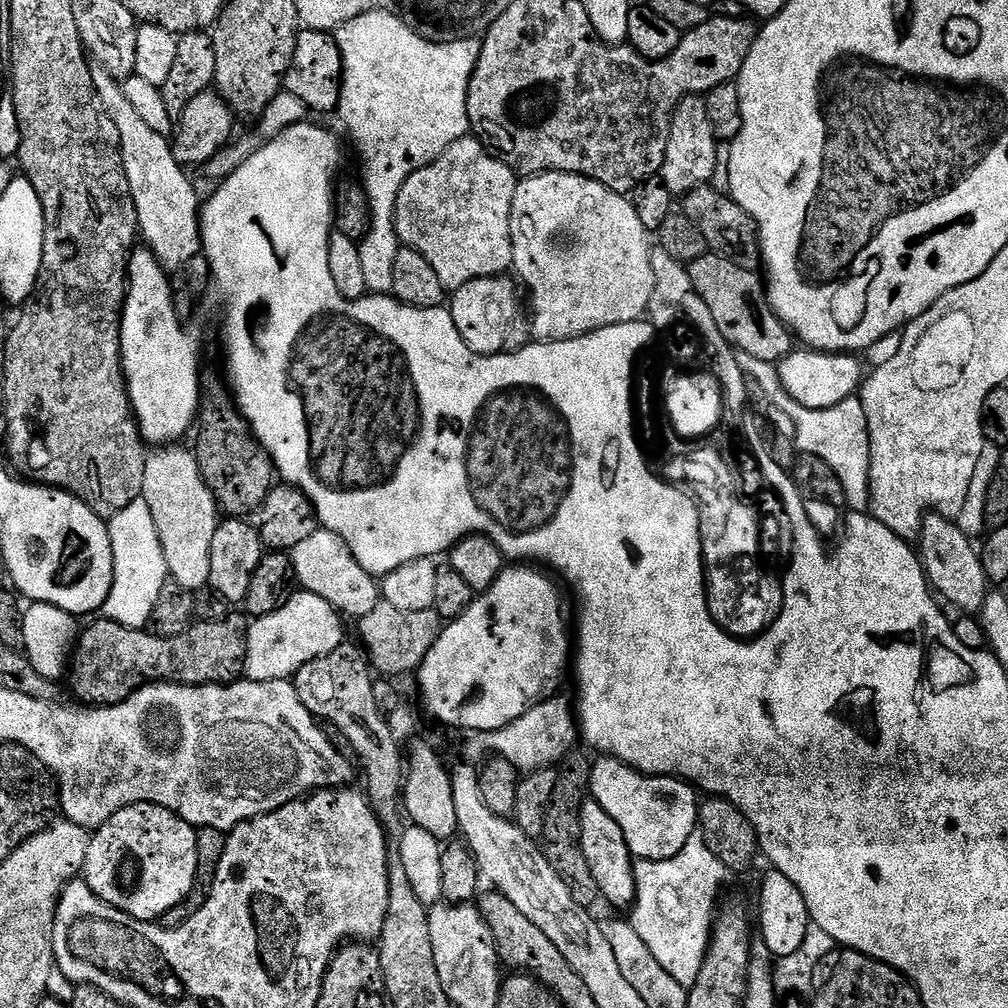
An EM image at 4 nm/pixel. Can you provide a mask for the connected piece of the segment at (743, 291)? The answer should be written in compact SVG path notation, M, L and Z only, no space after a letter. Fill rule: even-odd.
M711 250L687 265L687 270L690 282L694 282L694 290L698 290L698 298L710 306L714 326L718 326L722 338L726 338L736 352L750 354L750 358L758 358L758 362L778 365L794 351L793 334L773 310L765 281L761 277L759 280L756 272L746 270Z

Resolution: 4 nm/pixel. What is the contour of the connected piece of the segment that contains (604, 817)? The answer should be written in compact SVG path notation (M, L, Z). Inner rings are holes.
M597 800L584 801L580 811L580 837L582 854L586 854L586 862L590 862L590 874L594 874L594 882L598 882L601 897L616 908L631 909L636 902L636 879L632 873L634 857L628 848L626 834L622 834L622 826L602 810Z

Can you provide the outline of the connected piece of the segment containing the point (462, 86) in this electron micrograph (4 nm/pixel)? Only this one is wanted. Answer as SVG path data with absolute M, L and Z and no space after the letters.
M394 12L362 14L337 28L334 39L340 47L344 67L340 82L338 117L340 116L349 138L356 143L356 148L360 151L360 160L364 163L362 183L372 207L372 228L367 236L359 241L362 271L369 293L388 294L394 286L394 258L398 258L398 250L402 247L394 222L398 190L402 190L410 174L422 170L422 166L434 162L454 142L469 135L468 91L474 66L480 57L481 41L473 38L449 44L436 44L419 36Z

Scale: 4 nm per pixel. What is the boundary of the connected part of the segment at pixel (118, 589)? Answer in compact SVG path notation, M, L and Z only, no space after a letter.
M141 498L111 517L107 525L114 550L114 582L104 603L103 615L127 628L143 629L152 619L154 602L158 602L162 586L170 580L154 514L150 514L150 506Z

